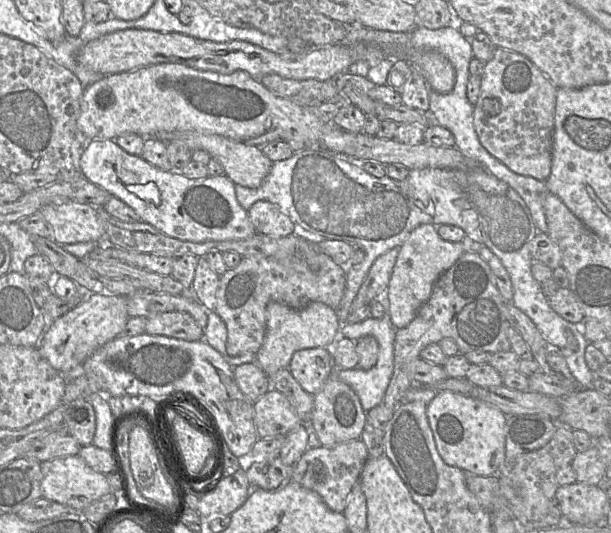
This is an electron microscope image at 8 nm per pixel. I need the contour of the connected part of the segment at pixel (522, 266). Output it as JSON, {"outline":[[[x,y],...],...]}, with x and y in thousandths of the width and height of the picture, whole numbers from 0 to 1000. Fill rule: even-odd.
{"outline":[[[748,49],[718,54],[682,51],[671,64],[671,83],[679,96],[714,94],[740,118],[746,137],[741,169],[735,174],[717,174],[702,163],[704,223],[738,246],[745,259],[745,276],[786,304],[791,313],[676,317],[664,336],[646,338],[635,328],[614,332],[547,285],[498,280],[483,285],[471,298],[447,304],[442,323],[422,353],[385,347],[390,381],[406,396],[417,379],[435,375],[450,383],[481,420],[498,432],[532,448],[584,456],[596,467],[596,488],[566,507],[565,544],[550,582],[560,614],[547,642],[561,632],[584,642],[597,630],[610,630],[619,640],[620,668],[610,690],[552,694],[553,709],[586,741],[599,782],[602,771],[627,754],[638,720],[651,615],[640,600],[633,542],[614,559],[630,580],[624,597],[604,595],[588,606],[571,608],[568,597],[573,576],[610,492],[633,471],[655,463],[669,439],[691,420],[714,426],[722,420],[750,424],[773,448],[799,463],[833,512],[840,538],[836,567],[872,602],[897,642],[917,655],[949,726],[969,730],[971,696],[957,677],[957,657],[964,642],[944,608],[925,600],[903,580],[885,531],[872,520],[869,508],[869,452],[881,435],[895,437],[889,385],[895,360],[892,340],[840,323],[786,268],[774,233],[776,197],[764,184],[768,118],[776,105],[769,73],[761,71]]]}

